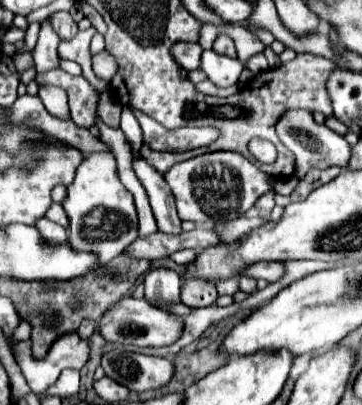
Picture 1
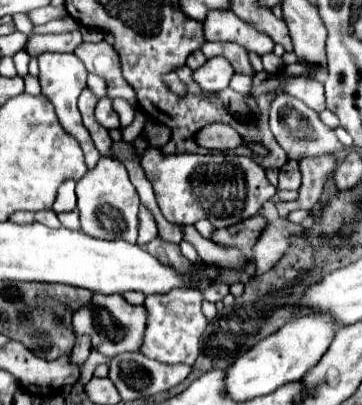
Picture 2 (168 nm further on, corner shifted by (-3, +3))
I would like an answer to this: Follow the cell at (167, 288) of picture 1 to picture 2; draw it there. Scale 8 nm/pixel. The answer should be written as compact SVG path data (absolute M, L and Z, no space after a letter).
M176 288L164 296L148 296L144 302L148 324L138 352L164 364L194 366L200 354L200 336L208 326L200 306L202 306L202 292L194 288Z

